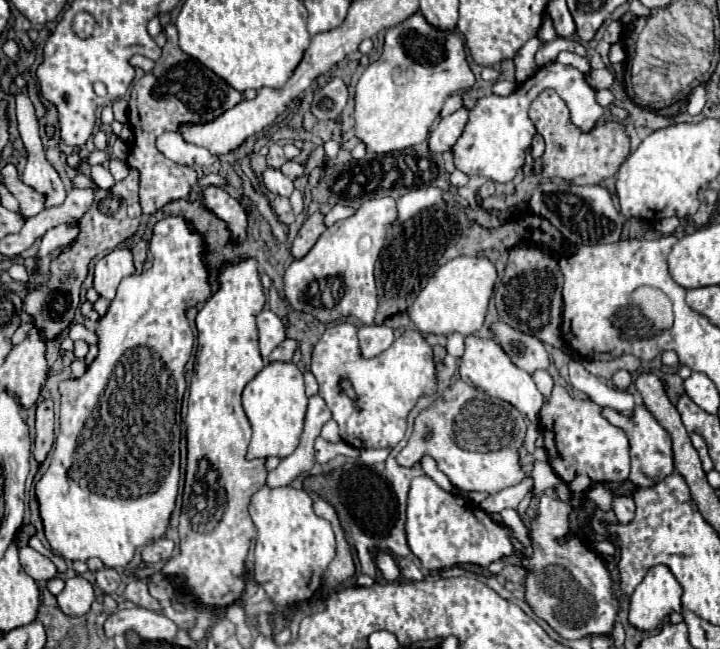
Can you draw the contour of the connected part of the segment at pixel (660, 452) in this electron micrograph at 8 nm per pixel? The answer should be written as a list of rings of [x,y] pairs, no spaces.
[[[635,406],[635,414],[631,418],[625,418],[619,412],[609,410],[609,408],[603,408],[603,414],[611,424],[623,428],[629,436],[629,442],[631,442],[631,474],[629,474],[629,480],[637,488],[655,486],[657,482],[661,482],[663,478],[667,478],[673,472],[671,438],[669,438],[669,434],[665,434],[665,430],[657,424],[657,420],[649,414],[649,410],[645,406]]]

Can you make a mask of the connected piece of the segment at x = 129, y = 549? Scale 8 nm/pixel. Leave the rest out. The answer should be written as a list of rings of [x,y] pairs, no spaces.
[[[169,216],[157,222],[151,254],[153,266],[141,276],[121,280],[115,300],[97,324],[99,354],[81,378],[59,384],[61,428],[49,470],[35,486],[45,536],[51,550],[65,560],[99,558],[107,568],[123,568],[137,548],[165,534],[177,500],[180,480],[181,400],[185,364],[193,350],[193,332],[185,310],[211,296],[207,270],[201,262],[203,240],[185,218]]]

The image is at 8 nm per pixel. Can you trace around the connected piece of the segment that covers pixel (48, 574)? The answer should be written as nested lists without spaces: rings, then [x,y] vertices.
[[[25,546],[25,548],[19,550],[19,558],[21,558],[23,570],[25,570],[33,580],[37,580],[37,582],[47,582],[47,580],[51,580],[51,578],[57,576],[55,564],[53,564],[47,556],[39,554],[37,550],[33,550],[33,548],[29,548],[29,546]]]

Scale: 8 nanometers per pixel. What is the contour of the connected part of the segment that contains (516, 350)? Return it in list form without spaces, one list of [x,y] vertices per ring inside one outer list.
[[[505,322],[493,324],[493,330],[495,330],[497,342],[511,356],[515,366],[523,368],[529,374],[535,370],[547,370],[549,358],[547,358],[547,352],[543,348],[541,340],[537,340],[529,334],[517,332],[511,326],[507,326]]]

